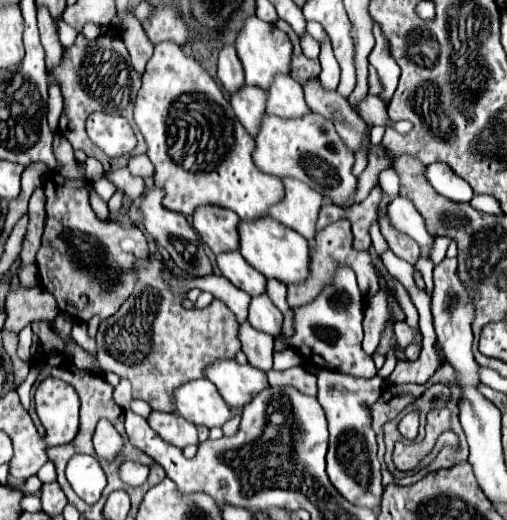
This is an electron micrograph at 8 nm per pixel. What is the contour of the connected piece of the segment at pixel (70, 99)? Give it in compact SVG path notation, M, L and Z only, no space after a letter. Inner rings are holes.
M77 34L75 44L65 48L59 66L55 66L55 70L51 70L51 76L55 78L55 82L59 82L63 98L65 98L65 112L63 112L61 122L59 122L59 134L63 134L71 142L73 148L79 148L87 156L95 156L97 160L101 160L105 166L105 172L123 168L127 164L127 158L107 158L103 154L103 150L93 146L93 142L89 140L89 136L85 132L87 116L95 110L105 110L105 112L119 112L121 116L125 116L129 120L137 137L134 155L146 154L145 140L133 117L133 100L135 100L135 94L141 86L141 76L131 68L129 54L127 54L127 48L125 48L121 38L109 40L105 36L99 36L97 40L89 42L83 34Z

